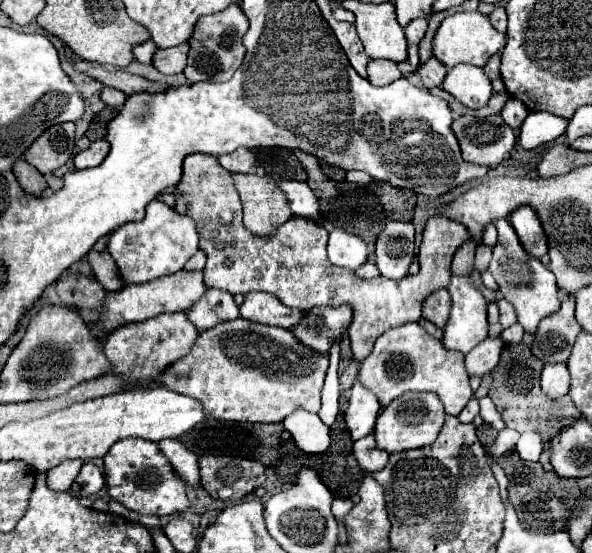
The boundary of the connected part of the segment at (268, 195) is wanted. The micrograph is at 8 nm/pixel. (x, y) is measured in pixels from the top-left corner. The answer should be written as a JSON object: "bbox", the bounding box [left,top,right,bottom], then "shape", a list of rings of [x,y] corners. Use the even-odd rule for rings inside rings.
{"bbox":[233,173,293,235],"shape":[[[235,173],[233,175],[235,187],[239,191],[241,203],[243,203],[243,225],[255,235],[273,235],[277,227],[281,227],[287,219],[293,217],[287,197],[279,191],[277,183],[265,175],[257,173]]]}

